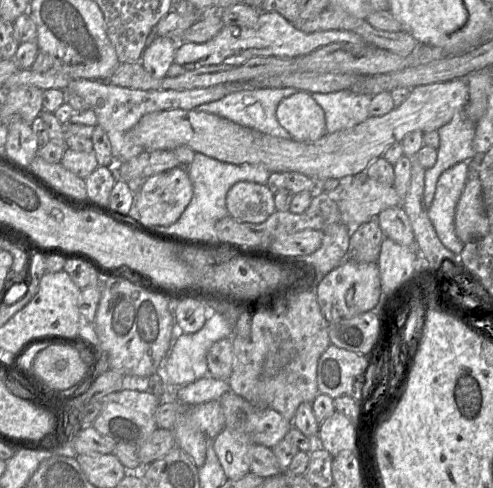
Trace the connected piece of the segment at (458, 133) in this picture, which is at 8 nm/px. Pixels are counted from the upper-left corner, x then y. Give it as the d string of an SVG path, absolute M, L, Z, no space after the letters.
M464 108L457 111L449 123L440 127L438 134L440 143L437 149L437 160L431 168L426 169L424 177L424 203L427 207L427 212L434 199L436 184L440 175L459 162L471 160L476 154L473 149L475 123L468 118Z

